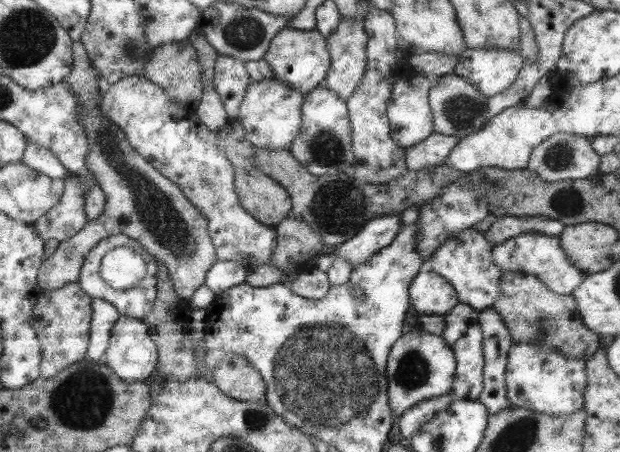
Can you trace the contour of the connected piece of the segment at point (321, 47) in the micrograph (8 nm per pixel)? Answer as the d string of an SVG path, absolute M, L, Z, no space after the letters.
M286 27L272 39L264 60L270 64L275 80L293 87L303 95L314 90L325 81L331 66L331 56L327 48L327 38L318 33L318 30L299 30Z

